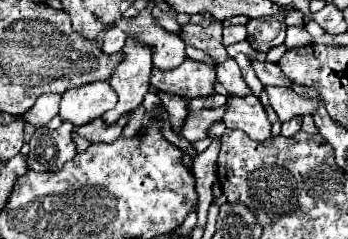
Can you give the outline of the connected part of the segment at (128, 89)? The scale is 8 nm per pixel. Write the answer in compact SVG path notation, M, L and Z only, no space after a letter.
M127 37L127 43L123 47L123 61L109 79L109 85L119 95L119 101L111 111L103 115L105 123L115 123L125 111L137 109L141 105L143 95L151 87L149 83L151 69L153 69L151 49Z

